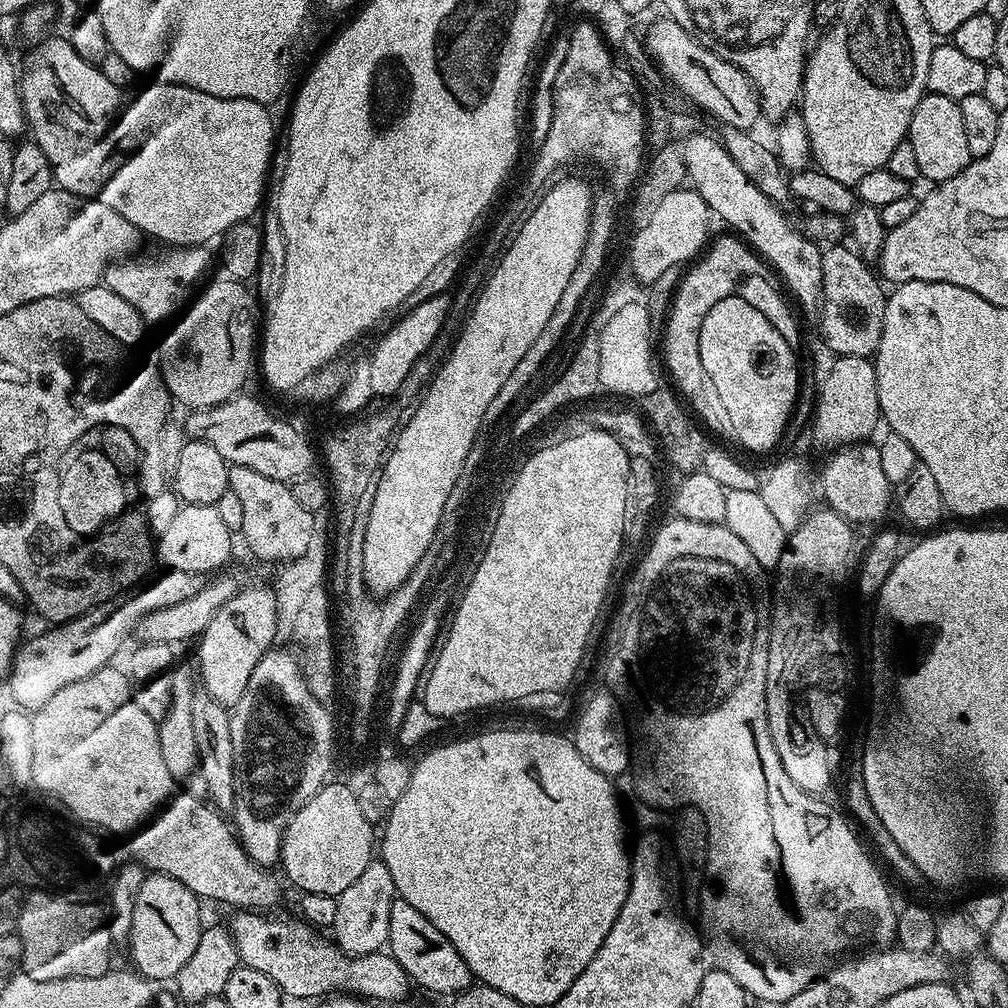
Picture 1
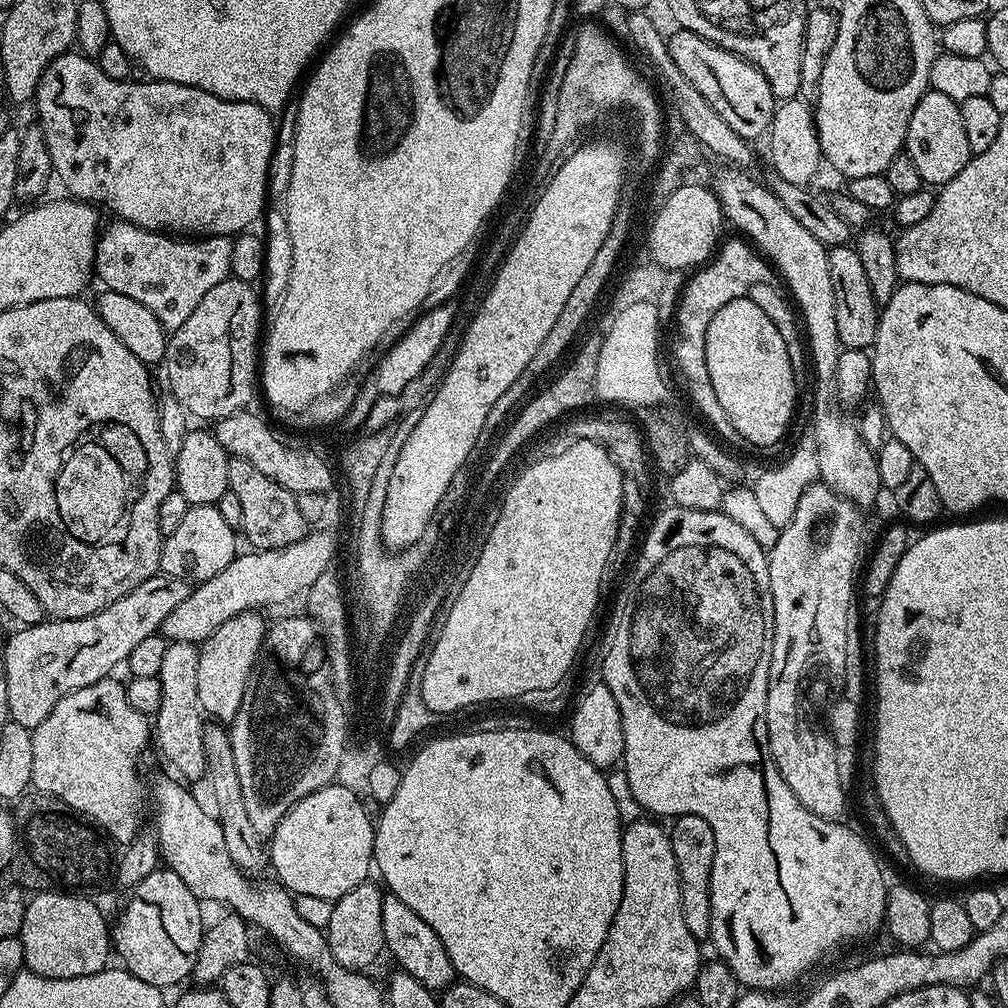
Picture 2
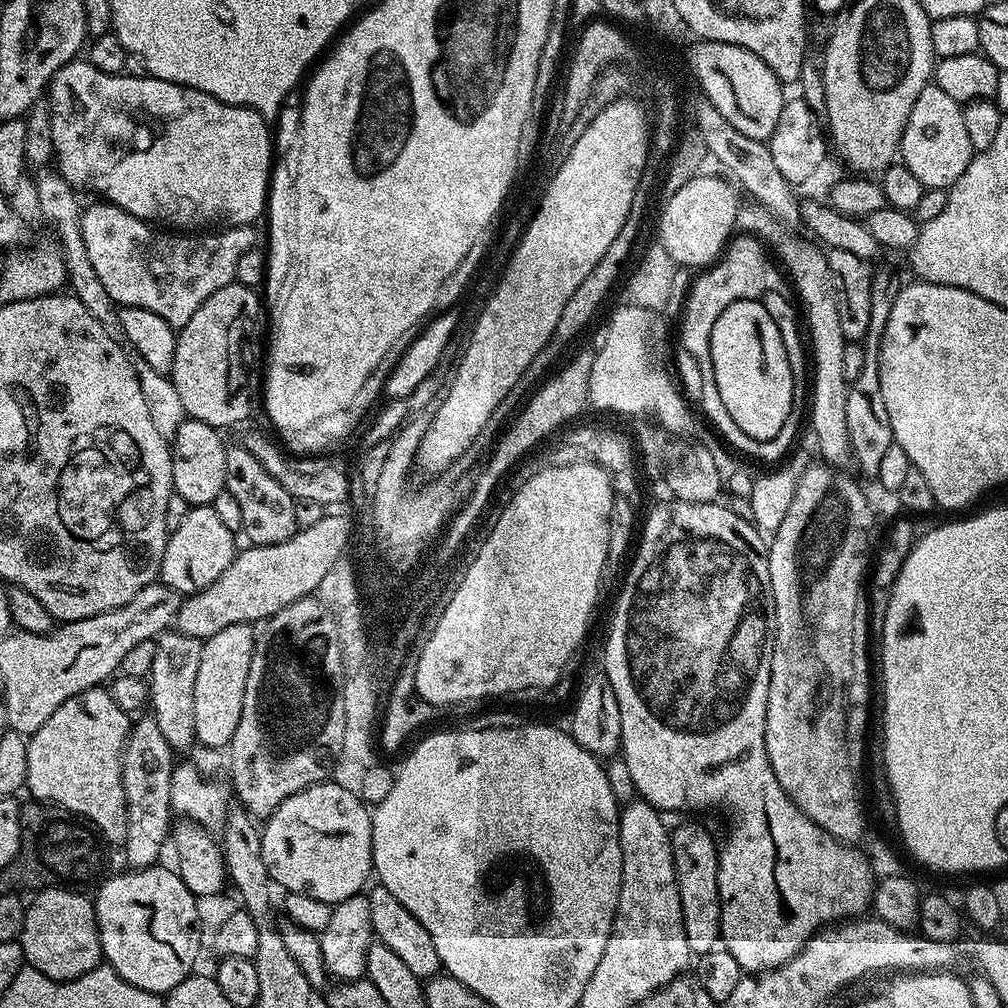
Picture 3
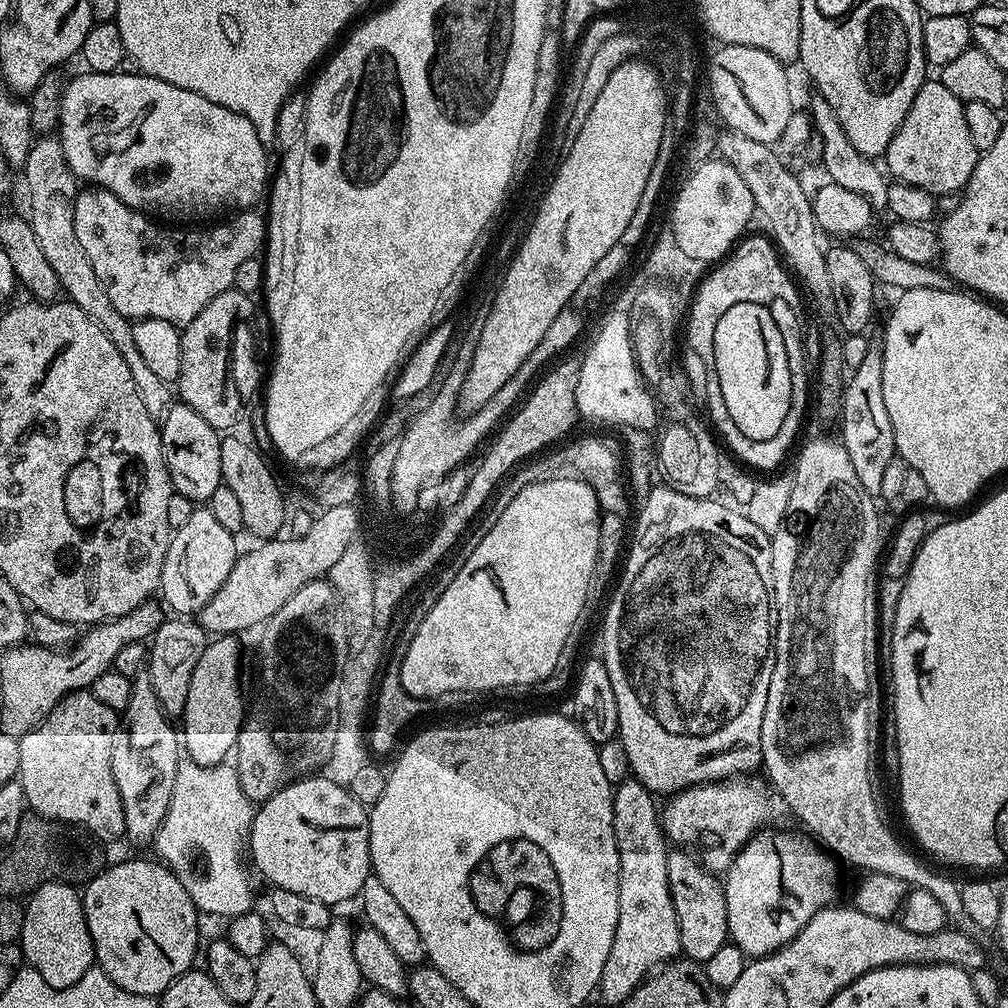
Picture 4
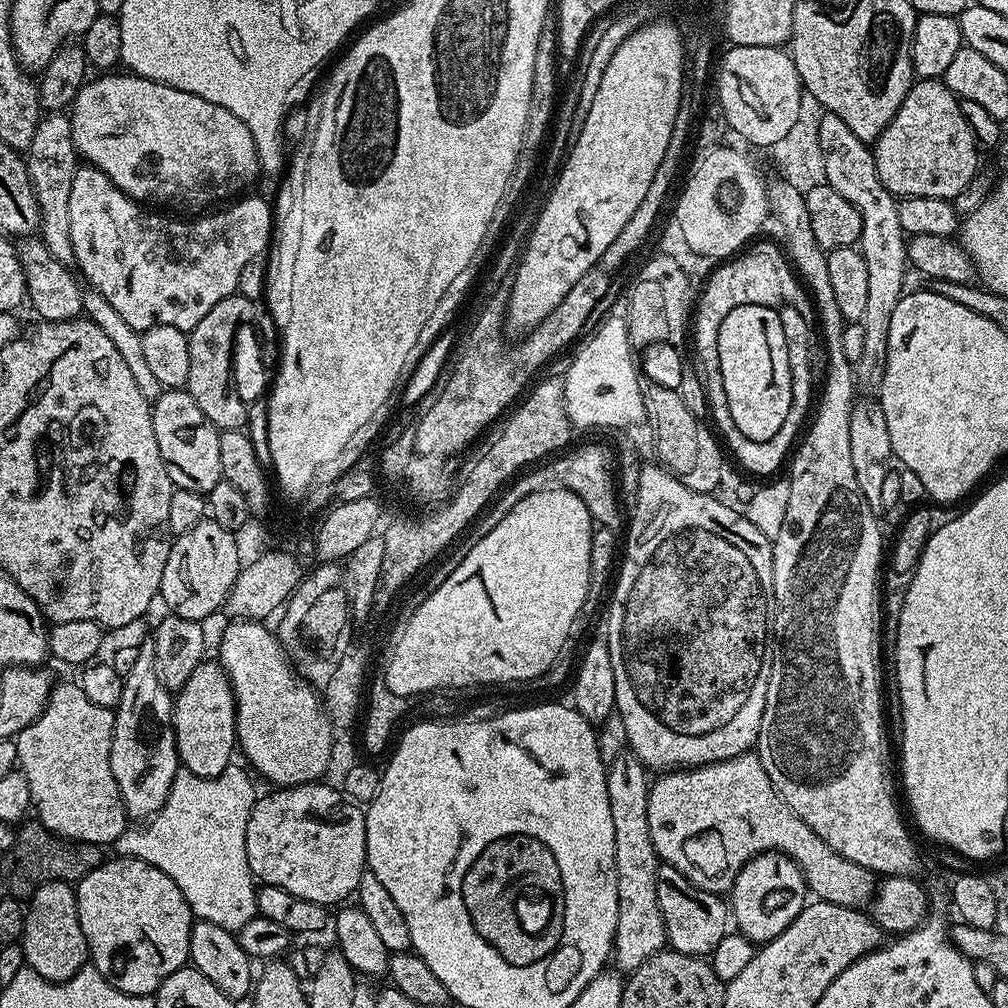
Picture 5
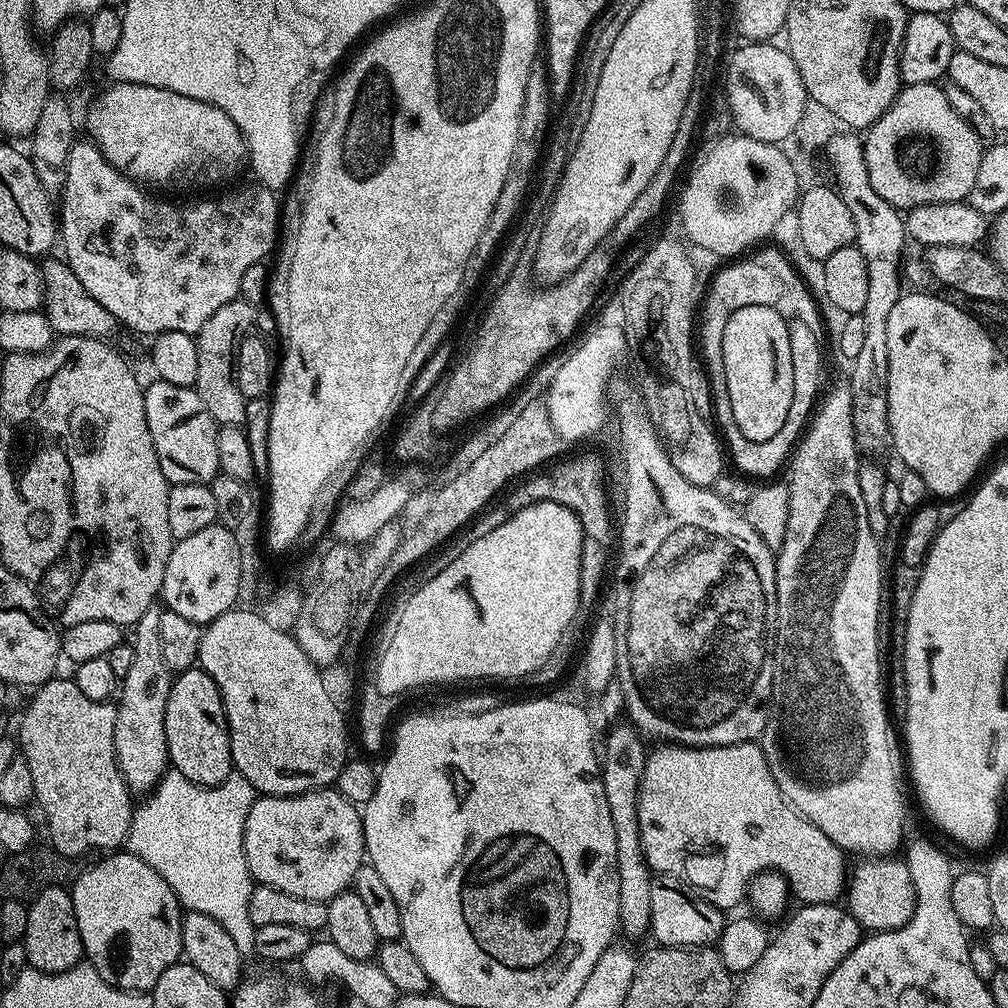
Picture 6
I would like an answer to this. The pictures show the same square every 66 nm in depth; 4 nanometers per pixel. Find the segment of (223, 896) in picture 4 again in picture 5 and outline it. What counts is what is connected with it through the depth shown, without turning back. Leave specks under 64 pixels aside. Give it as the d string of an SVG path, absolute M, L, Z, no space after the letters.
M238 764L228 765L218 777L194 775L182 766L175 774L162 810L156 812L145 826L127 827L112 845L113 853L117 857L135 857L162 870L182 890L197 919L214 922L227 932L238 934L258 914L256 882L246 858L245 840L246 825L258 799L251 779L249 771Z

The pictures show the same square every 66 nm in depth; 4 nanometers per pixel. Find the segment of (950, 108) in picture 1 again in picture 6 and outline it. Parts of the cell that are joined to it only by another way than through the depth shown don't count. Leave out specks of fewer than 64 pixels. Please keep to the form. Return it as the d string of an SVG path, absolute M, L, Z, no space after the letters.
M939 83L904 84L886 114L867 129L863 142L870 186L890 206L907 210L938 202L964 202L973 189L982 141L950 110Z

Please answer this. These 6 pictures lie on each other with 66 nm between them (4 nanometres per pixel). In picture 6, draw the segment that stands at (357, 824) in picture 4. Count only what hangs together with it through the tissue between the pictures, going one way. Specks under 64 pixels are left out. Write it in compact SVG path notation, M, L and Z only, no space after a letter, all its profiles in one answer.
M335 790L301 796L261 795L246 818L244 848L249 874L256 884L327 902L353 887L356 871L365 863L362 812Z

